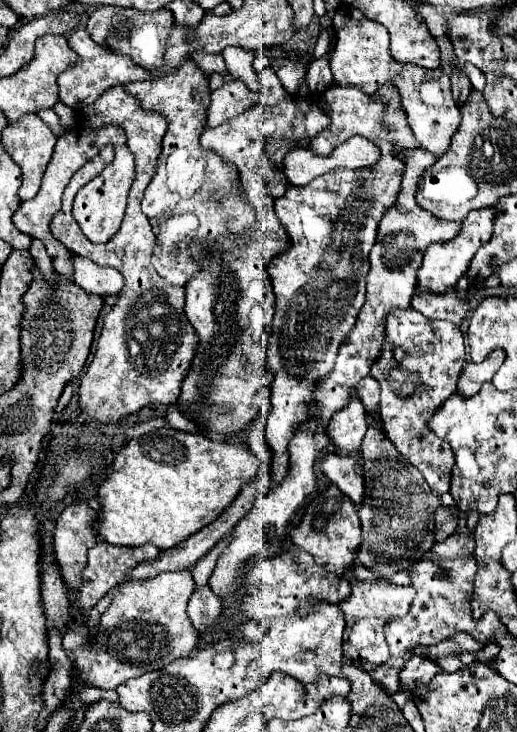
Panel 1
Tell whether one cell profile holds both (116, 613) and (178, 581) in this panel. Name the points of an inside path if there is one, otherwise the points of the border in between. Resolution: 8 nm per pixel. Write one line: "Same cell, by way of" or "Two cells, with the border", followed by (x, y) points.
Same cell, by way of (118, 611)

